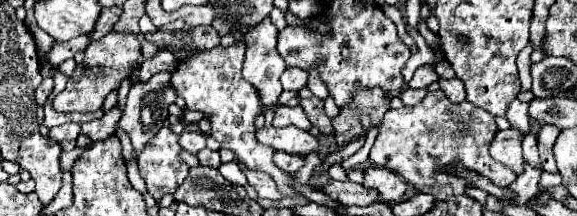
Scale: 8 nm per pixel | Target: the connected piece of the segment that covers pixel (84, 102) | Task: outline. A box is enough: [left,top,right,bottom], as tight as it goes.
[53,31,141,113]

